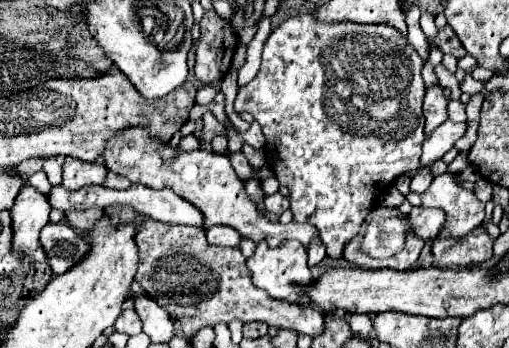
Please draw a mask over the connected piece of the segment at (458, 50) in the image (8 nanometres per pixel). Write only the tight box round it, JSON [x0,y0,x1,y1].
[427,25,467,59]

